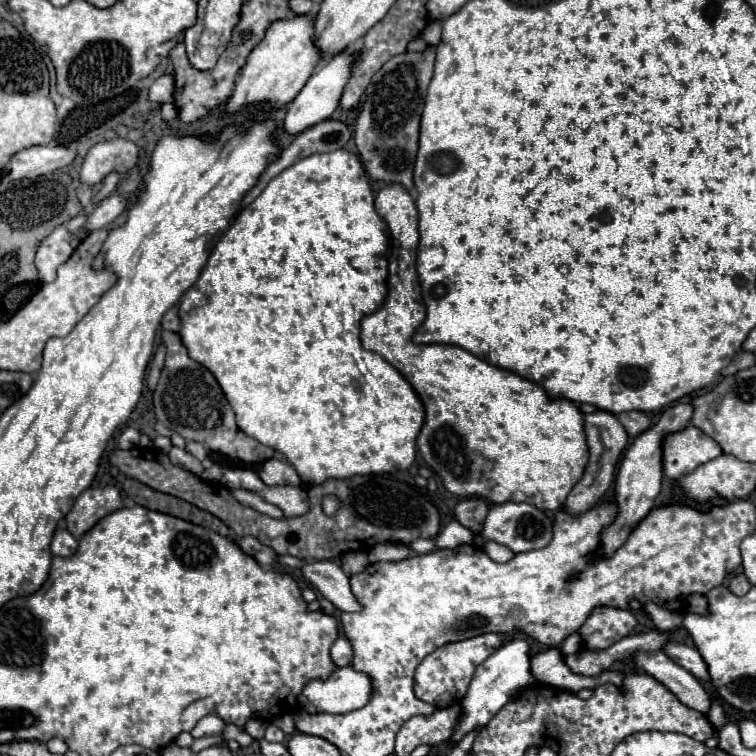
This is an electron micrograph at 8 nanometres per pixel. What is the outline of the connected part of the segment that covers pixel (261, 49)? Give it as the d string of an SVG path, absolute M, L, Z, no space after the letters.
M291 15L287 19L273 21L263 37L263 41L249 53L247 63L235 83L233 97L229 99L227 111L237 113L243 105L269 103L273 107L285 107L295 95L303 89L315 67L321 63L323 53L313 41L315 33L315 19L307 15Z

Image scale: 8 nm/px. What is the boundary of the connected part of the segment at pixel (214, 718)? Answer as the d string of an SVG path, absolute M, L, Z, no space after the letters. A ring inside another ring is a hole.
M205 715L195 725L195 729L191 731L191 735L195 739L199 739L199 737L205 737L205 735L219 735L223 729L225 729L225 721L219 715Z

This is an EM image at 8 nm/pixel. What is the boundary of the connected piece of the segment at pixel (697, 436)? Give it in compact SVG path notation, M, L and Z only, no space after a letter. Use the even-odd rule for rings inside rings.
M693 425L663 437L663 475L677 479L721 455L721 447Z

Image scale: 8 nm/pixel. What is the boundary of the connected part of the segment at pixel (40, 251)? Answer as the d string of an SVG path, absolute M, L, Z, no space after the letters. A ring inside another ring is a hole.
M59 225L37 247L35 267L39 271L41 281L45 281L45 283L55 281L57 267L71 257L73 249L69 245L69 237L71 237L71 233L65 229L65 225Z

